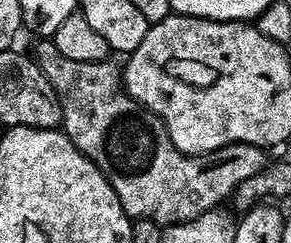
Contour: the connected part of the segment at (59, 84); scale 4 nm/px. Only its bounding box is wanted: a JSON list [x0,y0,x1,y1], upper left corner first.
[34,38,266,226]

